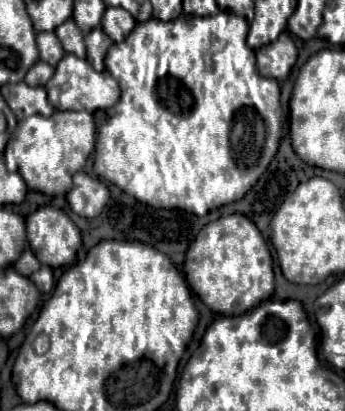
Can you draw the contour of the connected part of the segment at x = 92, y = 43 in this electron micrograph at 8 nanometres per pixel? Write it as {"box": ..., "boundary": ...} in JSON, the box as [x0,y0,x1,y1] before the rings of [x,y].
{"box":[85,28,113,72],"boundary":[[[95,28],[93,32],[89,32],[85,36],[85,46],[87,46],[87,60],[93,64],[93,68],[97,68],[97,72],[105,70],[103,58],[107,54],[107,50],[111,48],[113,40],[109,36],[105,36],[105,32],[101,28]]]}

